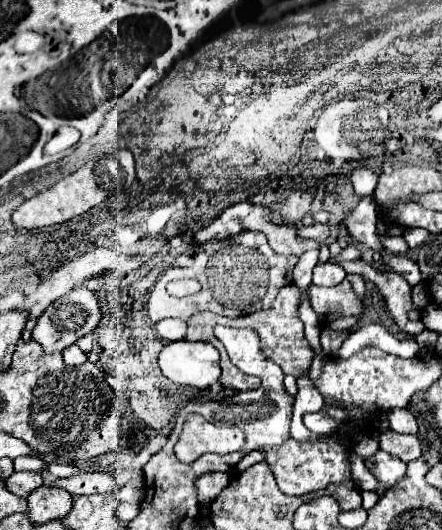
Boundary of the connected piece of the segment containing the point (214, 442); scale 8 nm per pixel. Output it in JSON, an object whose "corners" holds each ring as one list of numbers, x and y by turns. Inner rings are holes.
{"corners":[[189,414,185,424,183,424,183,432,179,436,175,454,181,462,191,464,191,460,197,460,199,456,213,452,213,454,229,454,229,452,239,452,241,448,245,448,245,432,241,428,235,426,215,426,211,422,207,422,203,416,199,414]]}

